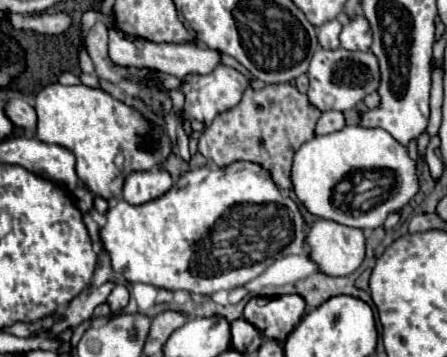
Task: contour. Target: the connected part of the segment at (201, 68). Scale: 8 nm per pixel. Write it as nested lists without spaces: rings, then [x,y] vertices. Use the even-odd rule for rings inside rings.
[[[117,28],[109,30],[109,56],[119,66],[133,66],[133,68],[151,68],[163,74],[173,74],[183,78],[185,74],[209,74],[221,60],[219,52],[209,48],[197,48],[191,44],[173,44],[173,42],[151,42],[145,38],[129,36]]]

